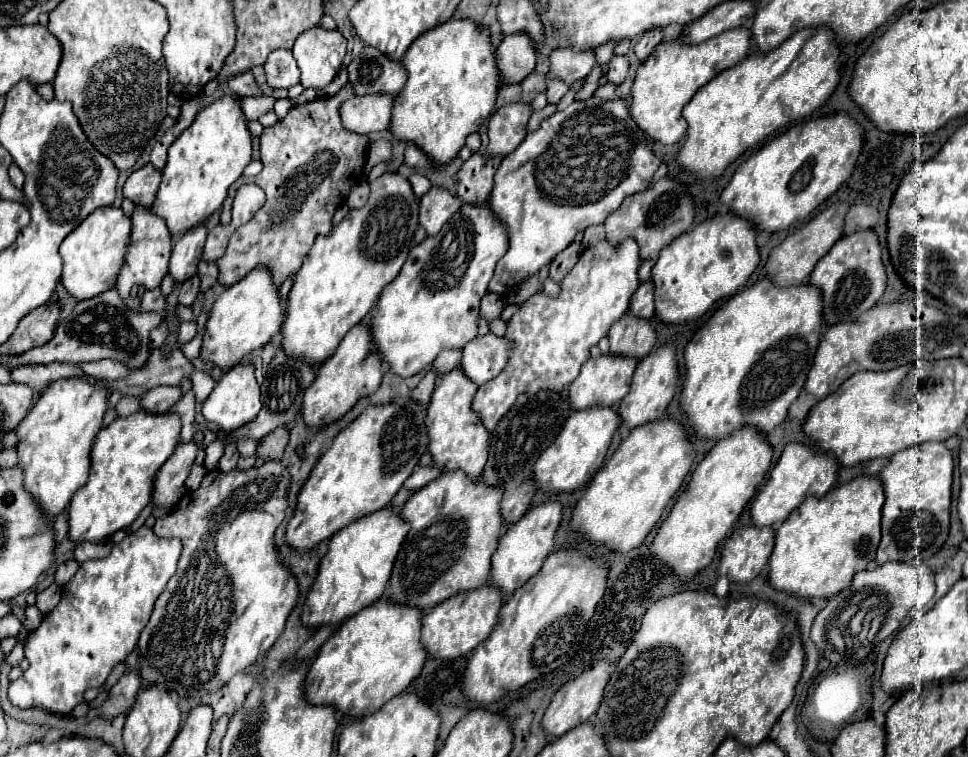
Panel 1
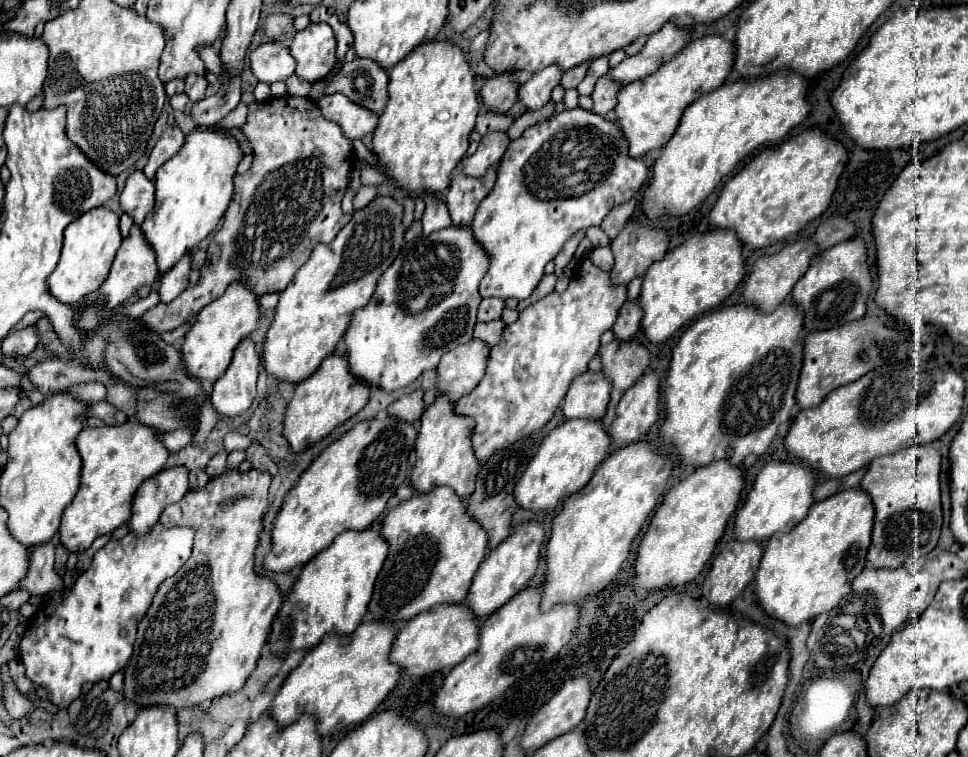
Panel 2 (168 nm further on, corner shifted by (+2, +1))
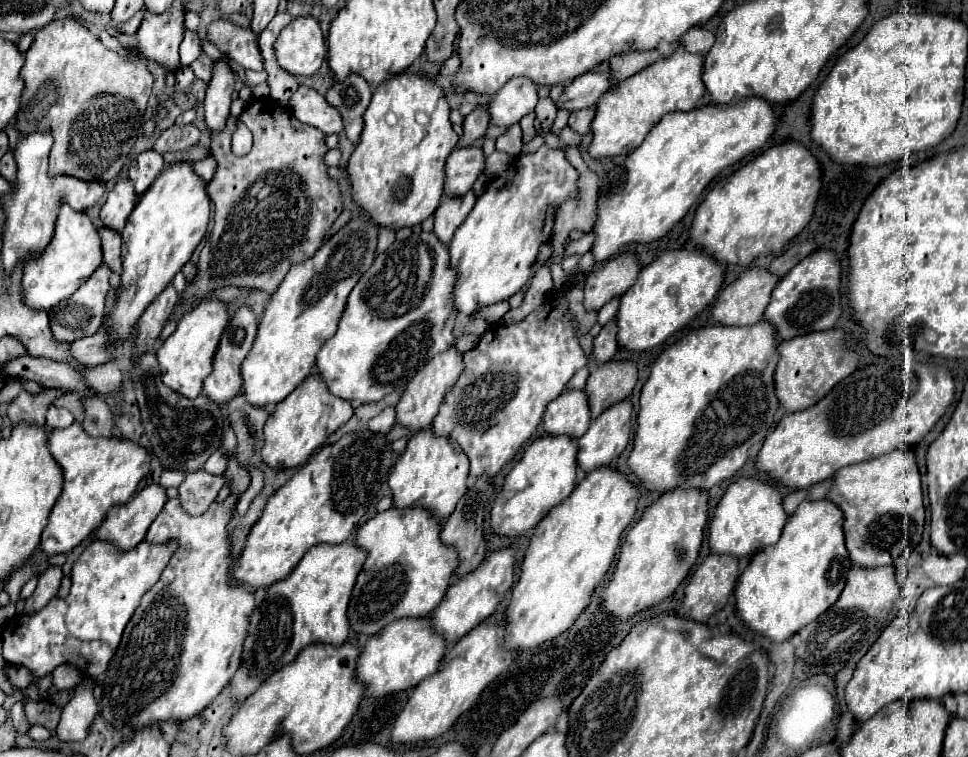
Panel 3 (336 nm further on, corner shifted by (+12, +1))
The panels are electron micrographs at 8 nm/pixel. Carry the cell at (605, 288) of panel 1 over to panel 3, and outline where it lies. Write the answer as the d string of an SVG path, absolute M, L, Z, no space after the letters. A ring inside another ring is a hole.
M570 287L564 297L554 295L520 323L488 327L476 347L462 355L462 375L446 391L432 431L462 447L470 459L472 477L494 477L512 461L520 447L534 435L546 405L566 389L566 383L578 369L588 365L570 323L576 317L582 333L588 333L596 323L596 311L586 311L582 299L584 293Z

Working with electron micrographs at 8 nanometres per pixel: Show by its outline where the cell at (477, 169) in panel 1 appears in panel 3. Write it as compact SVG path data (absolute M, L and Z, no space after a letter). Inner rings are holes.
M474 191L466 193L464 197L446 197L440 201L436 213L434 213L434 235L448 245L454 231L464 223L466 215L476 203Z

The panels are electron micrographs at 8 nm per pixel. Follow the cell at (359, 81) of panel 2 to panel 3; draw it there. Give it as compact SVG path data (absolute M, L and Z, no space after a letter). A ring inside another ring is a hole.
M350 75L342 83L334 83L326 95L326 101L340 111L346 137L358 143L362 133L362 115L372 99L372 87L360 75Z

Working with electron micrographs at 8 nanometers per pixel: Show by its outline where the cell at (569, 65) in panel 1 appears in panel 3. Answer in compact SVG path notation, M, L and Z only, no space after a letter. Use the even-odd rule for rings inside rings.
M516 77L504 83L502 89L496 91L490 103L486 103L490 123L498 127L510 127L518 123L524 115L534 113L534 107L538 103L536 85L526 77Z

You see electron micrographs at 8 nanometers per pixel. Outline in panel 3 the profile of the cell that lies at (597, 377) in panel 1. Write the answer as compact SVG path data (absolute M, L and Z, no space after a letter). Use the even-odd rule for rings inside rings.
M564 391L548 403L542 427L546 435L568 435L580 439L590 427L590 409L584 391Z

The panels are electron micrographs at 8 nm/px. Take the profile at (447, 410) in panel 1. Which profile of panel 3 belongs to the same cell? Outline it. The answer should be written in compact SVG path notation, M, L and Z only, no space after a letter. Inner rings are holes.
M432 429L418 431L408 441L406 453L402 453L390 473L388 485L392 489L394 507L406 509L406 507L424 507L432 511L432 515L438 521L448 519L448 515L454 511L456 503L466 493L466 479L468 479L468 457L454 447L452 441L446 437L438 437L432 433Z

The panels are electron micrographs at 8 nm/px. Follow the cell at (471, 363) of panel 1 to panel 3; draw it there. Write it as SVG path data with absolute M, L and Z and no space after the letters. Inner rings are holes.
M448 349L440 355L436 355L434 359L430 359L416 375L414 379L406 385L402 399L396 405L396 425L402 425L410 431L410 435L428 429L432 425L432 419L438 413L438 407L442 403L442 397L446 393L446 389L450 389L458 375L462 373L462 355L456 349Z

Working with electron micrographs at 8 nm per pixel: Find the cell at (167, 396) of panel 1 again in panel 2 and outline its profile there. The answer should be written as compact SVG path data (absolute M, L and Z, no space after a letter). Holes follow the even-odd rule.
M118 381L116 385L108 387L106 401L118 407L120 411L124 411L128 419L134 419L134 413L136 413L136 389L134 387L126 385L124 381Z

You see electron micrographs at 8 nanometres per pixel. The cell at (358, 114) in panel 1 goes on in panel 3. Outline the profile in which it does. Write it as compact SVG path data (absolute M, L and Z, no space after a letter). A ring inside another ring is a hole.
M300 85L290 97L290 113L306 125L320 129L322 133L340 133L344 129L340 113L326 103L326 99L312 87Z

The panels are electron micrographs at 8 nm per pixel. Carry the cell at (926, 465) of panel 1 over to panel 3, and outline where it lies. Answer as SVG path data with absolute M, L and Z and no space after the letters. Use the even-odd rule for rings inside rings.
M896 449L886 455L880 455L872 461L866 463L856 463L850 467L842 467L838 475L834 475L834 483L826 495L832 503L836 503L842 513L844 513L844 537L846 537L846 547L850 553L850 561L858 567L882 567L882 565L892 565L908 547L910 541L916 539L916 543L922 537L922 527L924 527L924 505L922 505L922 483L920 483L920 473L916 467L916 459L912 453Z

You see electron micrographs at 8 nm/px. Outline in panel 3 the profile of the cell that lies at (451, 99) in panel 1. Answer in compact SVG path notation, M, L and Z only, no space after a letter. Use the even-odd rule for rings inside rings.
M410 73L388 79L372 95L364 131L346 167L352 201L378 227L398 231L420 225L442 199L444 163L456 143L446 93L434 81Z

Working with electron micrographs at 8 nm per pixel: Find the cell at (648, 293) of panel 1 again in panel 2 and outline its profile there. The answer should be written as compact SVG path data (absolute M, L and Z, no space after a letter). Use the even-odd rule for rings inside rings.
M638 299L624 303L622 311L620 311L618 319L616 319L616 325L612 327L614 337L620 339L620 341L632 339L638 333L640 323L642 323L642 307L638 305Z

